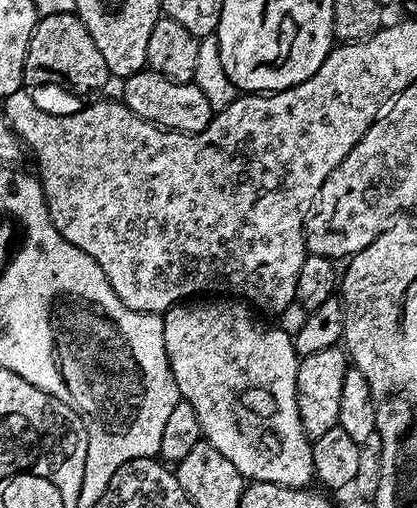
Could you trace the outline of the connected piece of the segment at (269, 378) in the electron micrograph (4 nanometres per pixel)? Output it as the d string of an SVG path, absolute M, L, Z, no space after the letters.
M184 302L179 306L173 306L163 313L164 319L164 340L165 354L168 356L168 364L172 368L176 384L180 388L180 395L183 399L189 400L194 406L194 414L198 414L198 422L203 439L213 444L249 481L274 482L285 484L287 488L303 488L313 483L312 475L312 446L309 437L300 424L300 411L296 405L296 370L298 367L298 353L293 337L287 334L278 326L263 328L255 324L244 312L236 308L227 308L224 304L196 304L200 302Z

